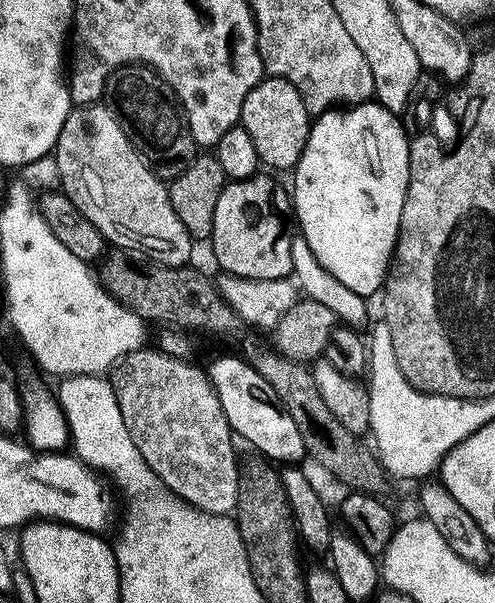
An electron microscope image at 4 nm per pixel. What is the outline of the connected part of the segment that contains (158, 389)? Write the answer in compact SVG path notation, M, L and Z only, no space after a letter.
M160 350L130 352L115 369L111 383L117 394L119 410L127 430L139 446L139 454L151 466L158 480L172 492L178 501L184 502L199 512L210 512L213 516L232 517L241 503L242 469L237 468L237 452L233 449L235 433L229 427L223 406L213 389L213 382L204 371L201 372L184 359L166 356Z

